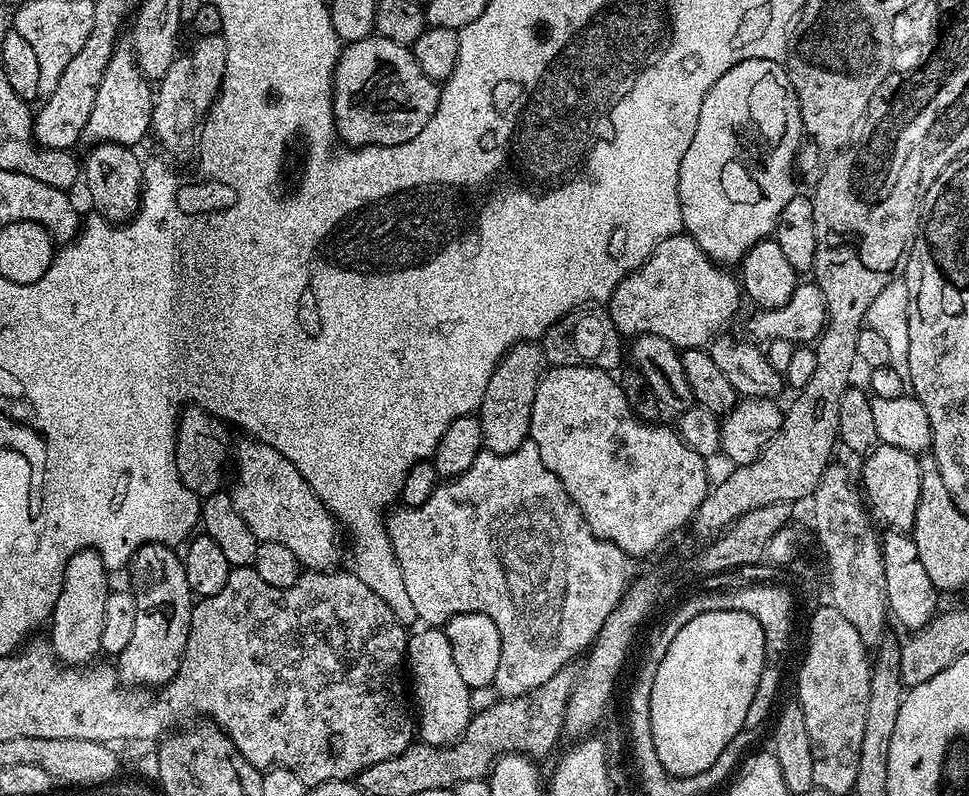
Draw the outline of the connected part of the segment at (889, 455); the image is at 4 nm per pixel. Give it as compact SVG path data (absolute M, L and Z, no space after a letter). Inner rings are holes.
M877 443L863 460L864 469L861 470L860 476L858 472L858 480L862 485L862 496L867 507L874 513L875 519L888 524L884 526L891 531L911 533L914 514L918 514L918 490L922 490L920 456L915 452L898 450L898 446Z

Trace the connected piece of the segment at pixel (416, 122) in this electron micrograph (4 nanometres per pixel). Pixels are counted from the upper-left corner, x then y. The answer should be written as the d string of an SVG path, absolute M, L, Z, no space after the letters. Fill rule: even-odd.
M373 34L361 40L353 40L341 51L332 79L332 113L336 116L336 135L343 143L353 148L398 146L402 142L410 142L410 138L422 134L422 126L426 126L426 122L430 122L430 118L434 118L434 110L438 110L438 102L440 101L440 89L441 85L437 81L431 80L426 74L422 74L422 66L418 66L409 45L390 42L390 38L379 34Z

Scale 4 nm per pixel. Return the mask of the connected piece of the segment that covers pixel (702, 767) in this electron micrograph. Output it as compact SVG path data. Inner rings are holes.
M716 608L713 612L703 612L698 614L698 618L690 618L690 622L686 622L686 626L682 626L682 630L678 630L678 634L674 634L674 638L666 650L666 658L662 658L662 662L658 666L658 674L654 674L654 686L650 690L650 730L654 734L654 750L658 750L658 762L662 762L662 766L669 776L702 774L706 770L710 770L710 766L714 766L714 762L718 762L718 754L722 754L722 750L726 750L726 746L732 744L734 734L738 734L748 720L750 704L754 699L755 690L758 688L758 678L763 669L764 635L762 626L758 622L758 618L745 612L729 608Z

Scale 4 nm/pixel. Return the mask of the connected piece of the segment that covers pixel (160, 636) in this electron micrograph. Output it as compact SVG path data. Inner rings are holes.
M147 544L133 554L131 572L132 585L130 588L135 593L138 619L134 621L134 635L130 637L126 650L122 650L118 657L120 679L128 686L163 686L169 684L178 674L186 650L188 630L192 627L194 597L186 582L184 561L178 555L175 547L167 544Z

